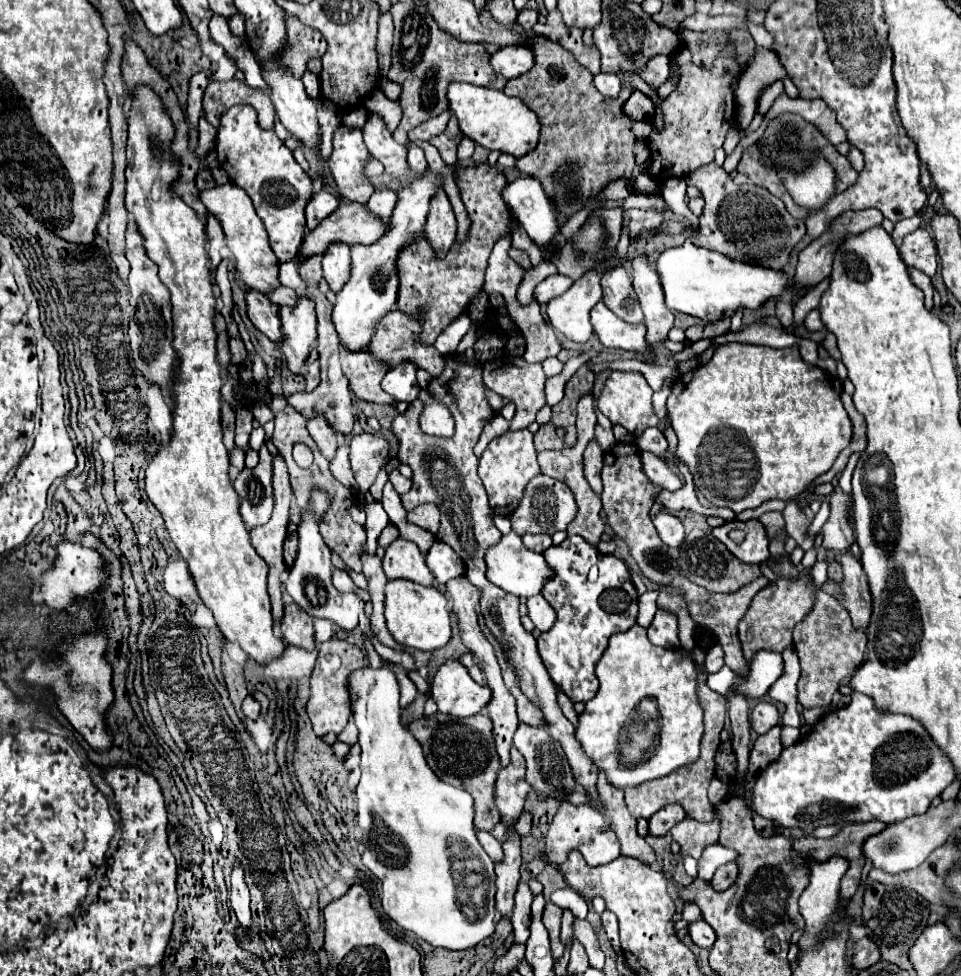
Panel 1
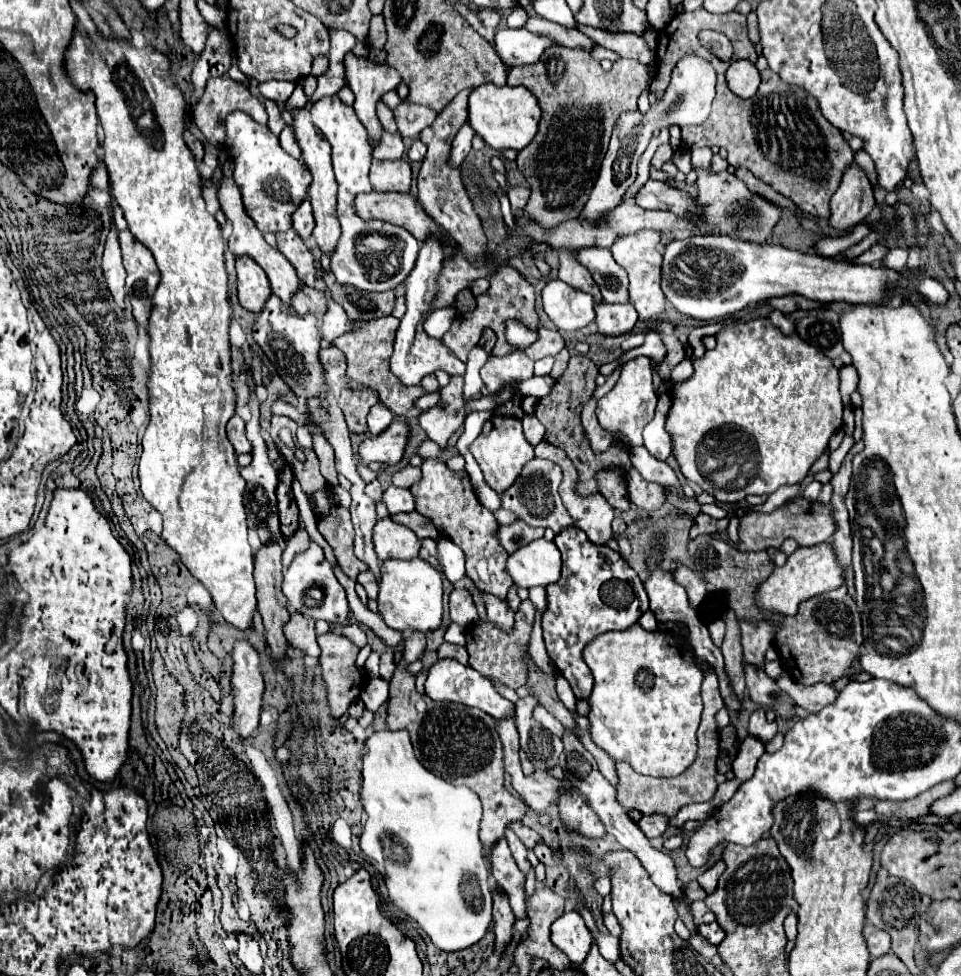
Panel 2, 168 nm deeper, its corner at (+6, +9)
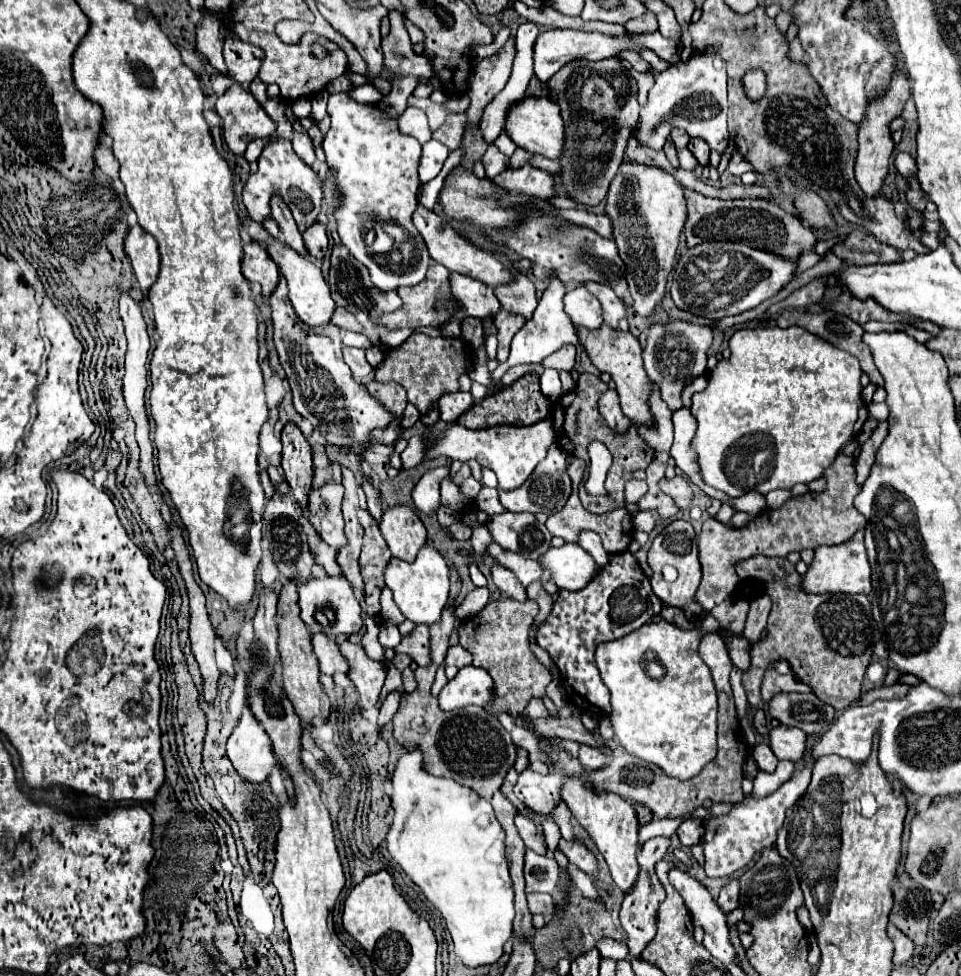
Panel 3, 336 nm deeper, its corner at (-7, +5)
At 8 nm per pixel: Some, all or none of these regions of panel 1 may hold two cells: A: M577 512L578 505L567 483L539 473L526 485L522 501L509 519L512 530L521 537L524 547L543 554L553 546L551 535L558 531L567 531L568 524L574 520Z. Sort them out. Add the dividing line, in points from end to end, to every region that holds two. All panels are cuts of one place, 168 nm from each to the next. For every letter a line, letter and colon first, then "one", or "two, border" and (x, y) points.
A: two, border (550, 535), (544, 532), (528, 532), (520, 536)

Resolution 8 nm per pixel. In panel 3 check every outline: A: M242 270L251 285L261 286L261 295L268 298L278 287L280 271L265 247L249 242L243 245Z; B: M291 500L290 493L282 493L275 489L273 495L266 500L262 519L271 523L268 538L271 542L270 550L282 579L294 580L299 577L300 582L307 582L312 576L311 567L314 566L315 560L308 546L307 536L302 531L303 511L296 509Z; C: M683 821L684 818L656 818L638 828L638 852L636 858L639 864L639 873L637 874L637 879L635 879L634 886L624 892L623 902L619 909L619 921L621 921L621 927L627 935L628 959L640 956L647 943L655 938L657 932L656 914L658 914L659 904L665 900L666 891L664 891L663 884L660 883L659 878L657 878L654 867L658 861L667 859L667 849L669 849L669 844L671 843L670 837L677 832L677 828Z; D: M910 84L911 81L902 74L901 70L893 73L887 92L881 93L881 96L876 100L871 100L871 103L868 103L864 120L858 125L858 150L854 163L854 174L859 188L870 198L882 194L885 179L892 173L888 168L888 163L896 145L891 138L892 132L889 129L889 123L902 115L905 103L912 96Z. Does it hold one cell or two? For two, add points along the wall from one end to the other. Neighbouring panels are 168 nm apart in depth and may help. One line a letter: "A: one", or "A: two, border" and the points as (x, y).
A: one
B: one
C: two, border (669, 837), (666, 835), (651, 836), (638, 850)
D: one

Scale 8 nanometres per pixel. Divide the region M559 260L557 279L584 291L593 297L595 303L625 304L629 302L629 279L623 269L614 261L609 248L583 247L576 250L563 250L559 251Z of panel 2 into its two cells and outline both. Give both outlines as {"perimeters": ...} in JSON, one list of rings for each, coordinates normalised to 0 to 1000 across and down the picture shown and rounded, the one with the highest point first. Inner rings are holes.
{"perimeters":[[[[607,253],[596,256],[597,265],[609,273],[625,298],[627,309],[650,311],[655,309],[655,286],[639,267],[634,254]]],[[[596,256],[582,257],[582,266],[583,274],[581,275],[580,286],[604,298],[608,298],[608,300],[617,304],[619,310],[627,309],[622,292],[615,285],[610,274],[598,267]]]]}

